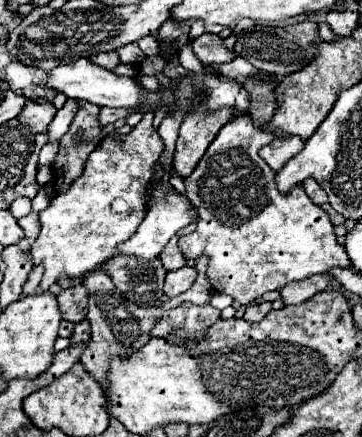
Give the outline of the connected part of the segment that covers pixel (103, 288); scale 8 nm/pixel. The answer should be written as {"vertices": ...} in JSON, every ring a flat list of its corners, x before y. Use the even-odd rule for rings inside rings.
{"vertices":[[201,256,199,260,195,260,195,270,199,272,199,276,197,276,195,284,187,292,183,292,183,294,179,294,175,298,169,298,169,300,165,300,159,306,145,308,145,312,141,312,137,306,133,306,123,296,123,292,119,292,115,288,111,276,107,276,107,272,103,268,93,270,93,272,89,272,89,274,83,276,83,282,81,284,89,292,89,312,87,312,87,320,91,322,91,340,89,340,89,346,85,348,85,352,81,354,81,362,87,368,87,372,103,388,109,390,107,374,109,374,109,368,111,368,111,360,113,358,127,358,131,352,143,348,143,344,147,344,147,340,151,340,151,328,159,320,159,316,163,316,163,312,173,310,173,308,177,308,183,302,191,302,191,304,197,304,197,306,209,304,213,292,211,292,209,280,207,280,207,256]]}

